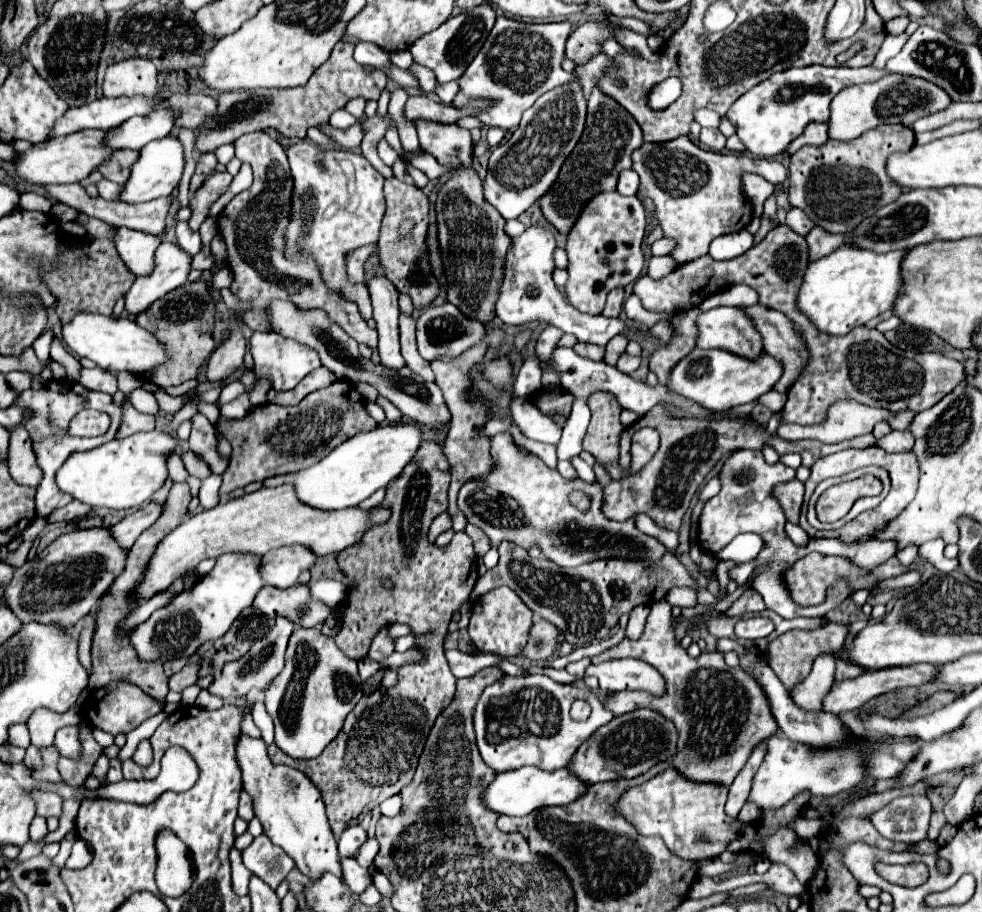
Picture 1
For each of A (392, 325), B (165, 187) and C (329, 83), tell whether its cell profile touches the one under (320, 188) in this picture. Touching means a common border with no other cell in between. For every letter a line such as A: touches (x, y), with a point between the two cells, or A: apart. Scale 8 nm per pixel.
A: touches (370, 300)
B: apart
C: touches (297, 140)

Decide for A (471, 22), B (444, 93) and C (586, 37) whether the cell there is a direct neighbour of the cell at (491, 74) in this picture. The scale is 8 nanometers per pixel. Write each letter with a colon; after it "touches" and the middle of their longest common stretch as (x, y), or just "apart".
A: touches (479, 49)
B: touches (456, 92)
C: touches (565, 42)

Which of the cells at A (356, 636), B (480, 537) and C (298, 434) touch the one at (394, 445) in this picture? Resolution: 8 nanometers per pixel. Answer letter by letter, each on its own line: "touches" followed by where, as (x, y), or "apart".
A: touches (405, 465)
B: apart
C: touches (323, 457)

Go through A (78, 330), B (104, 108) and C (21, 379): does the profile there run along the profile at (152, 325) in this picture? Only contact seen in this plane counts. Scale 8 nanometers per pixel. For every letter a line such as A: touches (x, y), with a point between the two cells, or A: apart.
A: touches (157, 342)
B: apart
C: apart

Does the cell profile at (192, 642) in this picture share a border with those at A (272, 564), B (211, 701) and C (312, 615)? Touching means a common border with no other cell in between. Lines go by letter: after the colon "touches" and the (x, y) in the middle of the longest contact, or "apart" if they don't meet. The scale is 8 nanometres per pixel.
A: touches (260, 572)
B: apart
C: touches (256, 595)

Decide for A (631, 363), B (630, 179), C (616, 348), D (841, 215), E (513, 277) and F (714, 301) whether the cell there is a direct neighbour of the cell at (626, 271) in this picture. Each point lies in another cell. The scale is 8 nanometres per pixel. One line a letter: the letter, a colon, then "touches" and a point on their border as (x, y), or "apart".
A: apart
B: touches (625, 195)
C: apart
D: apart
E: touches (576, 308)
F: apart

